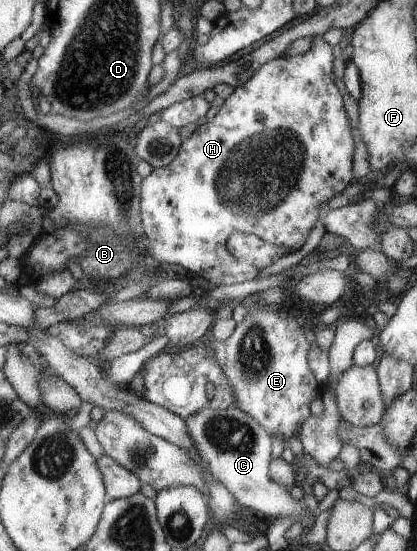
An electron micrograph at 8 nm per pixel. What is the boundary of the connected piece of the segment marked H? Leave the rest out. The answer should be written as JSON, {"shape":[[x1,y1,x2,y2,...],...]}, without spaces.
{"shape":[[316,37,313,46,302,55,294,57,279,57,270,60,261,67,261,70,252,76,243,86,228,96,218,113,205,124,196,128,192,135,185,139,179,156,170,165,154,169,142,180,142,223,146,230,151,252,158,258,160,264,177,264,186,271,195,272,208,280,211,286,225,286,229,284,241,284,245,280,257,278,259,272,249,272,249,264,243,264,243,270,237,270,237,260,231,254,228,240,235,231,241,231,250,235,260,236,266,241,279,245,284,250,284,255,295,253,309,238,311,228,323,215,321,207,333,200,335,196,343,194,347,186,355,180,353,174,353,152,355,152,355,140,351,132,351,122,345,110,345,102,341,96,341,90,335,84,334,61,338,53,335,46,331,46,325,38]]}

